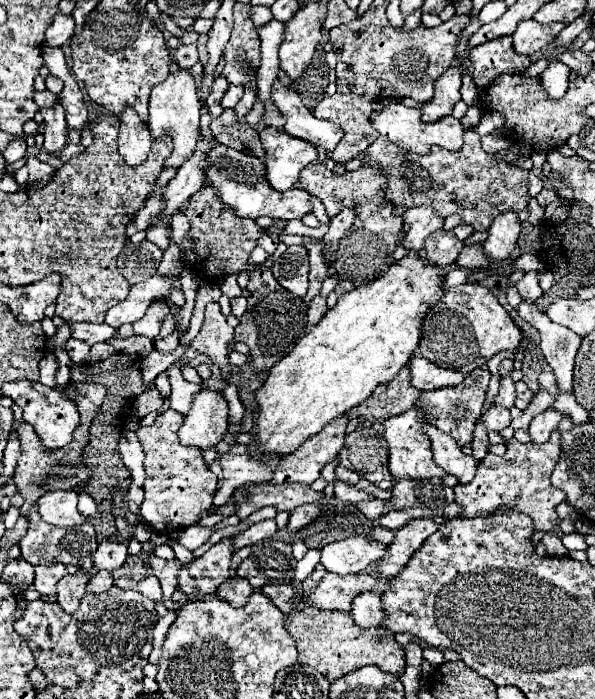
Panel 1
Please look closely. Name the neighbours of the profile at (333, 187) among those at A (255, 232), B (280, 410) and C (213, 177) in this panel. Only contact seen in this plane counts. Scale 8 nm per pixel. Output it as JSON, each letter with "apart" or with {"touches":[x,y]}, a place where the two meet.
{"A":"apart","B":{"touches":[376,277]},"C":{"touches":[304,189]}}

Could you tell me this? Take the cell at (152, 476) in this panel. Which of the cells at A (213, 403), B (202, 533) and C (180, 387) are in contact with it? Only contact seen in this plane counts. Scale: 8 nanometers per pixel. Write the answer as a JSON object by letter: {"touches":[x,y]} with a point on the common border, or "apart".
{"A":{"touches":[182,443]},"B":{"touches":[190,525]},"C":{"touches":[176,411]}}

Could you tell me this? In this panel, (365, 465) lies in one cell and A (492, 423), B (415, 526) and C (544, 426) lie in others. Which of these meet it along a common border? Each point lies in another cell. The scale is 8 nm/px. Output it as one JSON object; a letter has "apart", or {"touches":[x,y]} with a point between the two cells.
{"A":"apart","B":"apart","C":"apart"}

